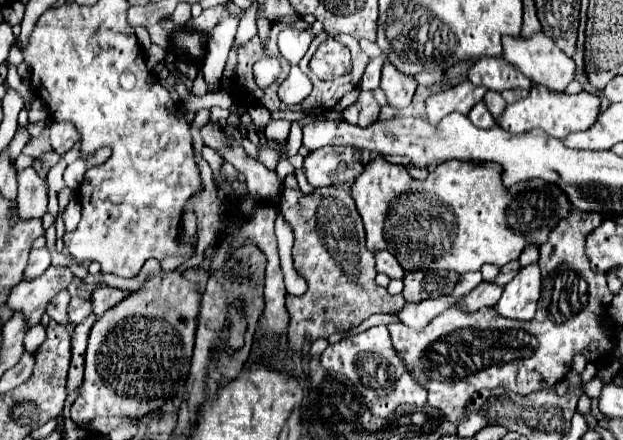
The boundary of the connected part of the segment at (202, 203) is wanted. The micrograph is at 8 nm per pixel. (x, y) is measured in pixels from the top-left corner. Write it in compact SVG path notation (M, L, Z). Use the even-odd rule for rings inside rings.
M196 153L196 163L198 163L198 169L200 169L200 173L202 173L204 191L202 191L200 195L192 197L192 199L184 205L184 211L194 211L194 213L196 213L196 221L198 221L197 257L177 267L176 271L180 272L186 269L192 269L201 264L204 249L216 241L216 231L218 231L218 225L220 225L220 217L218 217L220 199L216 197L214 179L212 179L212 169L210 169L208 161L206 161L202 155L198 155L198 153Z

